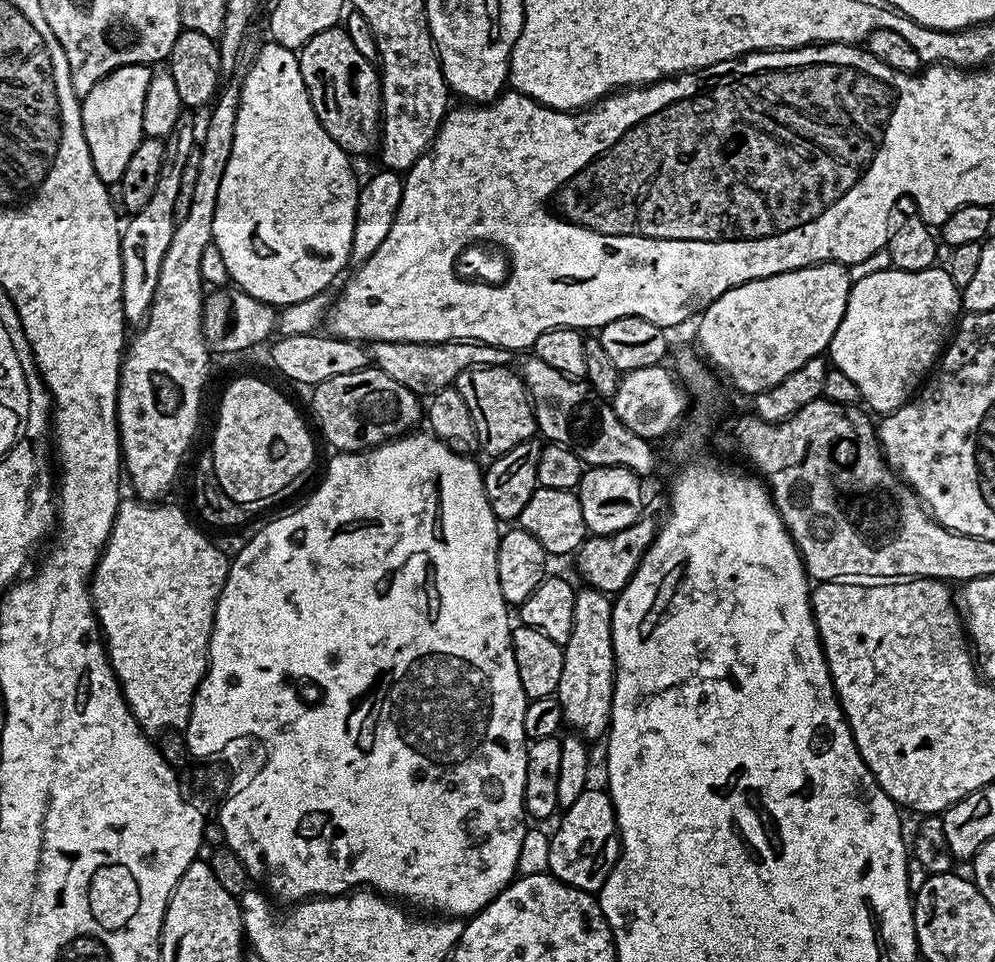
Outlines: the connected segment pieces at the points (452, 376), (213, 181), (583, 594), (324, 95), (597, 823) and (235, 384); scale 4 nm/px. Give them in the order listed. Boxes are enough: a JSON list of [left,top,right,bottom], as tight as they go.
[[370,340,510,394],[116,82,240,502],[555,587,616,742],[298,26,382,157],[548,786,620,893],[210,376,316,506]]

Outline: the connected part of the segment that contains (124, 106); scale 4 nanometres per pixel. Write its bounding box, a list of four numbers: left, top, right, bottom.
[80,64,153,185]

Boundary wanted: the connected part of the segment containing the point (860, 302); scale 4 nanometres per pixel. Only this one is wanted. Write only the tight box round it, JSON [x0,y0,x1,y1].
[828,266,962,413]

